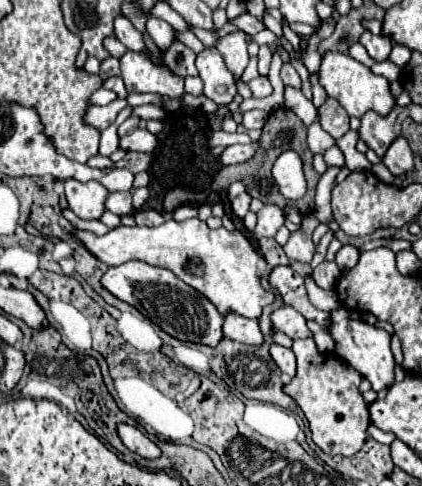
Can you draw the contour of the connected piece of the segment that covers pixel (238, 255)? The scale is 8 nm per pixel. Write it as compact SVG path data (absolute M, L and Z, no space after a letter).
M168 218L164 224L154 228L130 228L120 224L104 236L96 236L92 232L82 230L74 230L74 236L86 246L90 254L94 254L108 266L120 266L128 260L142 260L146 264L172 270L180 280L184 280L188 286L196 288L200 294L212 300L212 304L222 316L232 310L240 316L256 320L262 308L274 302L274 294L270 290L264 290L258 282L256 266L260 256L258 252L254 252L248 238L238 230L210 230L206 222L200 222L198 218L190 218L184 222L174 222L172 218Z

